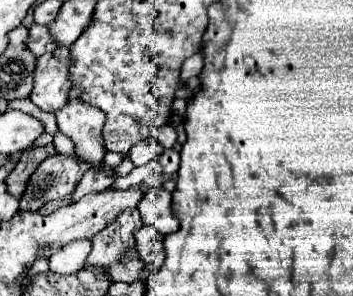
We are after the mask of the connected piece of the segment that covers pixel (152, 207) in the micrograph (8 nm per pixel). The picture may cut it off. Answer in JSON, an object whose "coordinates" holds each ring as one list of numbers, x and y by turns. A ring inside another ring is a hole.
{"coordinates":[[157,187,157,189,149,189,143,195,137,209,145,225,155,227,161,235,169,235,179,229,179,221,173,215,171,205,173,205,171,193,163,187]]}

